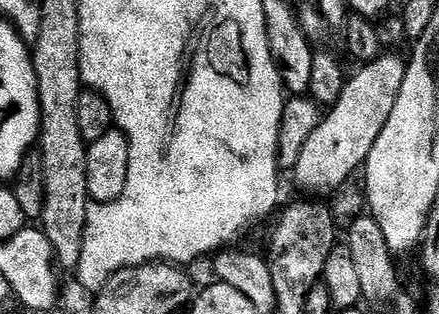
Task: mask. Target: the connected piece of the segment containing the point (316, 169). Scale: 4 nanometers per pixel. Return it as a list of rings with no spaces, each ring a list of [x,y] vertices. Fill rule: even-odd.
[[[383,53],[373,61],[366,62],[354,76],[351,75],[349,82],[345,85],[338,101],[322,118],[322,121],[307,139],[303,146],[302,154],[299,155],[293,170],[296,185],[311,197],[329,197],[334,191],[342,188],[356,170],[357,172],[364,166],[366,158],[369,157],[371,147],[374,146],[375,139],[382,133],[388,119],[391,117],[392,108],[399,97],[399,90],[403,85],[403,75],[405,74],[406,62],[395,55]]]

